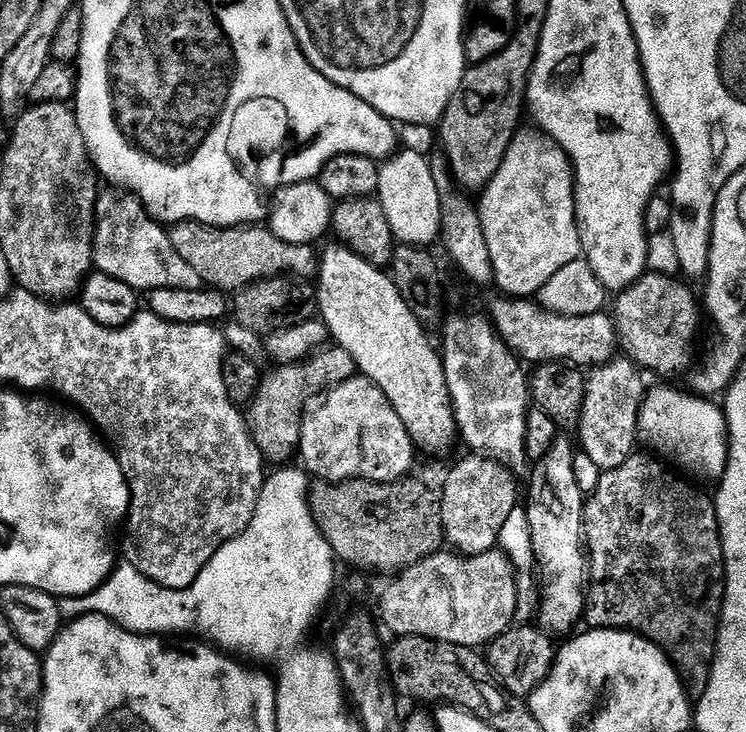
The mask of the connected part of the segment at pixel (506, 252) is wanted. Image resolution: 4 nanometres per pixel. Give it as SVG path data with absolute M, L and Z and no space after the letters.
M533 130L533 132L524 131L517 131L516 137L512 139L510 146L506 150L506 154L502 158L502 166L498 166L498 174L494 174L494 178L479 193L480 204L478 203L482 232L486 236L487 249L490 250L490 260L493 263L493 281L495 287L500 287L504 291L501 293L507 294L512 298L535 297L542 290L542 286L546 286L546 282L550 282L550 278L554 278L554 274L558 274L558 270L562 270L562 266L581 259L582 256L580 235L578 234L578 226L576 225L576 195L574 193L572 164L569 163L568 156L548 136L536 130Z

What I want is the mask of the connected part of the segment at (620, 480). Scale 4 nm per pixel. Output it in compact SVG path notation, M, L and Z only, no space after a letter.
M633 454L622 466L603 473L597 489L587 497L584 544L588 581L582 620L589 629L618 628L654 641L680 673L689 697L698 698L710 682L720 613L724 611L724 551L716 506L713 497L699 492L695 483L679 480L663 459L640 455Z

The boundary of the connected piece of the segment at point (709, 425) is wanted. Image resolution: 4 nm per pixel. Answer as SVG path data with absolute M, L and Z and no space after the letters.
M656 388L653 392L651 389L640 407L636 431L639 439L643 443L645 440L653 448L649 449L669 465L688 468L687 475L697 476L692 477L697 481L719 482L728 465L728 423L719 403L695 394L687 395L672 388Z

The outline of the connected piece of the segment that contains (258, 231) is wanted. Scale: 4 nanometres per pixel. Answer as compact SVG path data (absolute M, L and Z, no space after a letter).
M182 220L171 225L168 237L174 250L198 270L201 281L225 294L235 294L255 280L271 280L274 276L291 274L296 278L312 278L320 267L320 258L313 245L282 242L282 238L275 236L267 226L215 228L196 220Z

